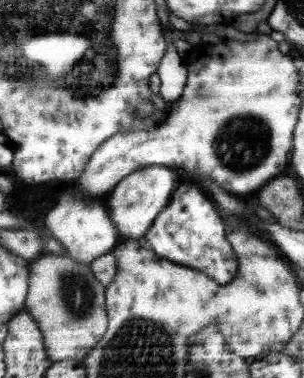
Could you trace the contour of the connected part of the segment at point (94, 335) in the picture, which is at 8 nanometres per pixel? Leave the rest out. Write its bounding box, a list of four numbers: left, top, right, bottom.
[25,254,109,362]

